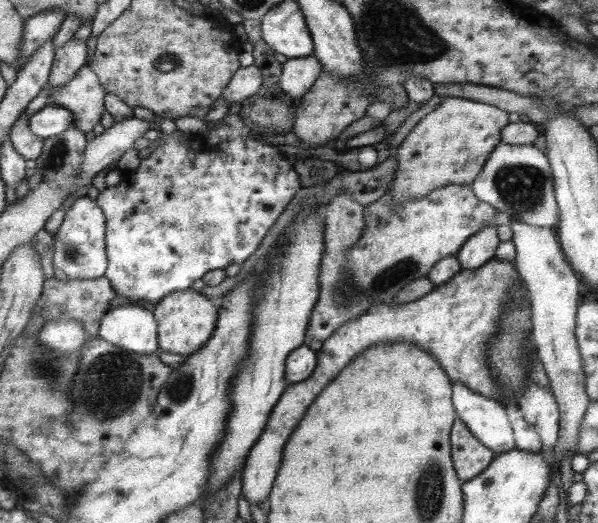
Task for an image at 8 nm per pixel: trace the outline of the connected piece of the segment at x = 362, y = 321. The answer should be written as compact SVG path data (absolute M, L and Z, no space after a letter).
M494 258L475 270L460 269L449 280L434 286L425 296L413 302L387 305L377 303L367 308L359 318L339 326L327 340L323 340L321 350L316 353L313 372L301 382L286 385L285 392L270 413L266 428L249 449L241 475L241 497L247 500L249 506L266 500L281 462L283 444L293 433L293 428L305 414L307 406L338 376L351 358L375 344L381 342L409 342L413 346L417 344L417 348L425 350L437 360L453 384L459 382L471 392L499 403L501 393L493 375L489 373L487 344L497 334L503 304L509 302L509 290L519 284L519 278L514 263Z

